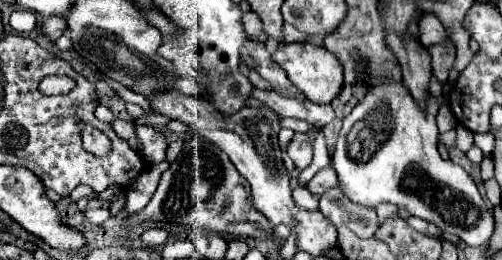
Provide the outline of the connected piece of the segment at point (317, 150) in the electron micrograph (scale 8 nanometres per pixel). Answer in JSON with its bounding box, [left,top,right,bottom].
[298,124,331,187]

